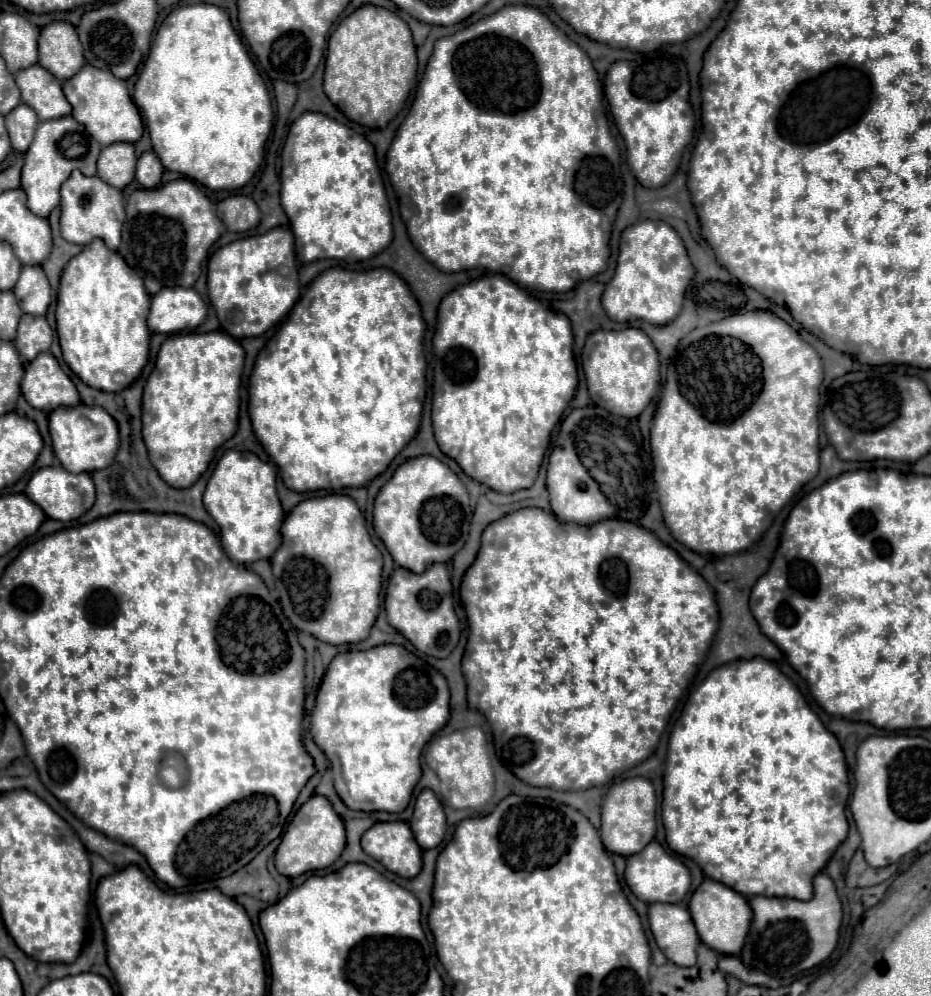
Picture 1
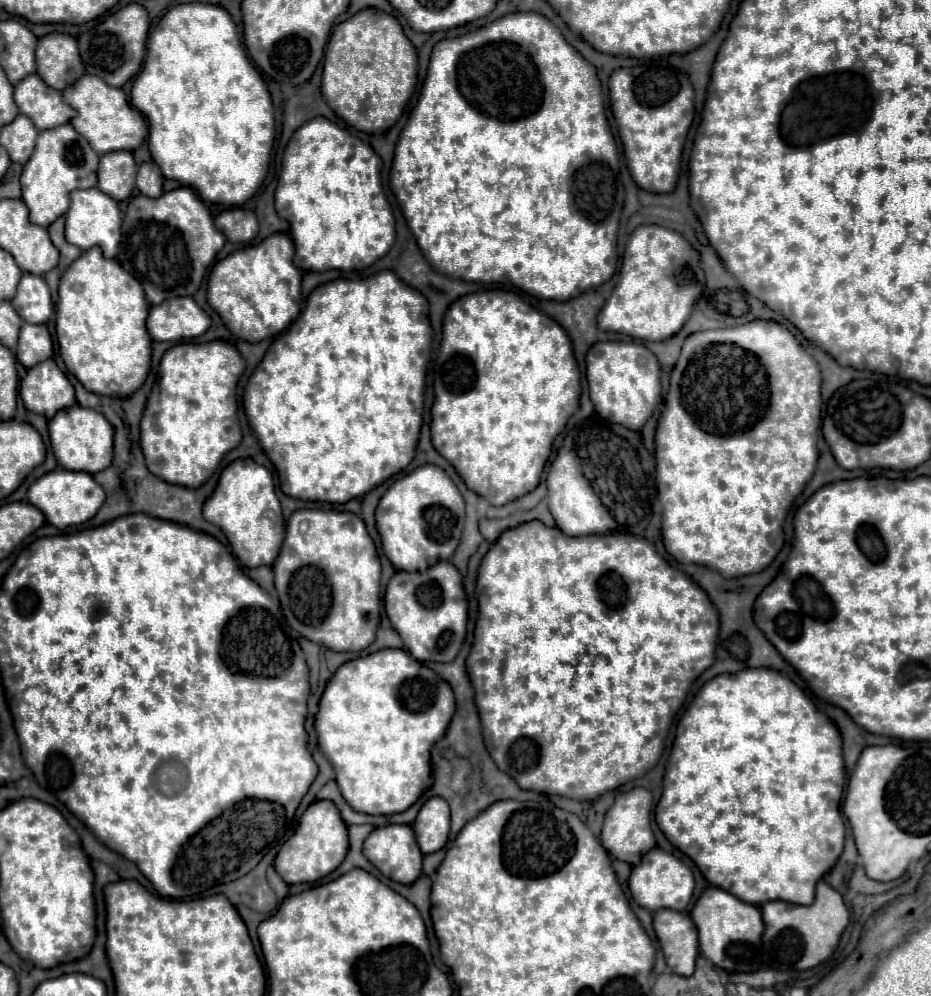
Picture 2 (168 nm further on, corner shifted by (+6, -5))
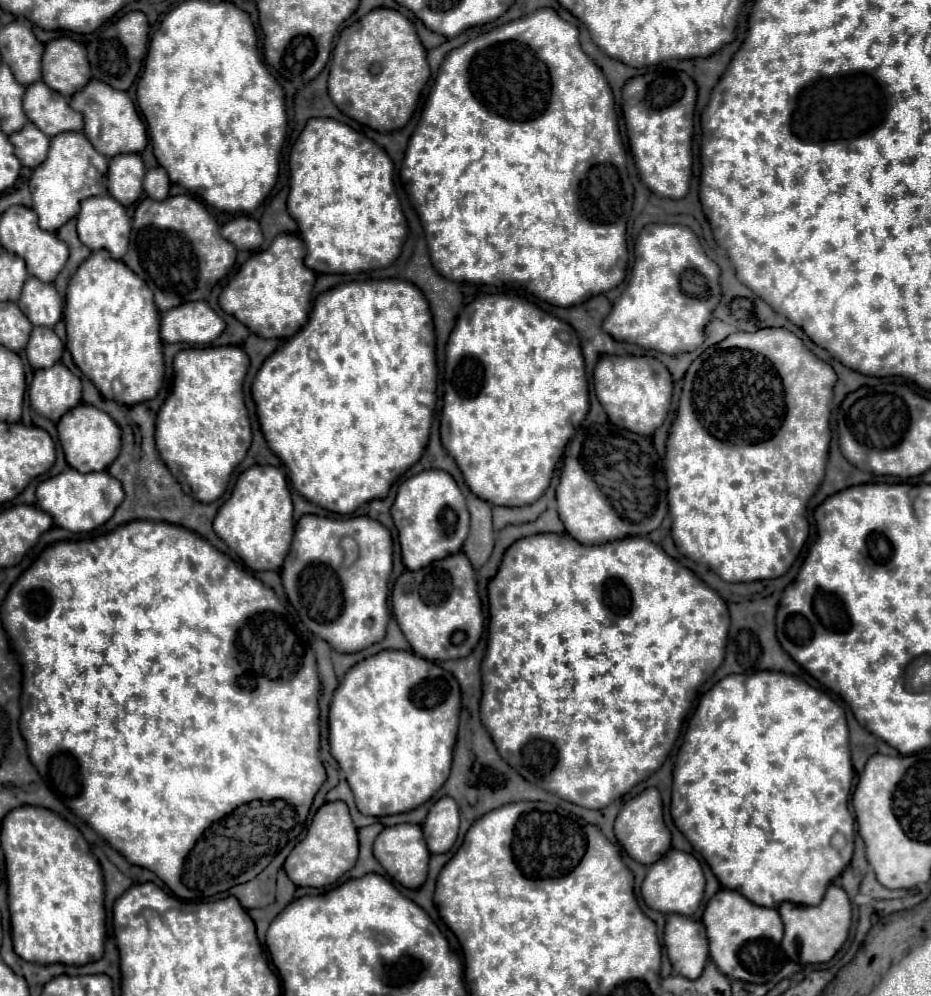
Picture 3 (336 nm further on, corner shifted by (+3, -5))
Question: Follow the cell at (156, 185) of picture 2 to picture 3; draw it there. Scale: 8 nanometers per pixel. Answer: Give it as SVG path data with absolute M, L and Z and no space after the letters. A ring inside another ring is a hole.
M154 167L146 173L144 177L144 191L150 199L162 201L168 197L168 189L170 189L170 179L166 177L166 171L162 167Z

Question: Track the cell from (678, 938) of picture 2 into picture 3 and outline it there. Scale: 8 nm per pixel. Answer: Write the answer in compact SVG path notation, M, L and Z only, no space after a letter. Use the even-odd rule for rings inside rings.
M668 915L664 945L672 967L686 979L698 979L708 959L706 929L700 921L682 915Z

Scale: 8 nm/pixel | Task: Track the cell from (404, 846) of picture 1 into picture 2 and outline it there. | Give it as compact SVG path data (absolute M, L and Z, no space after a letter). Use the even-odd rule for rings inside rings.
M385 825L369 833L363 855L389 879L411 885L421 873L423 853L409 825Z

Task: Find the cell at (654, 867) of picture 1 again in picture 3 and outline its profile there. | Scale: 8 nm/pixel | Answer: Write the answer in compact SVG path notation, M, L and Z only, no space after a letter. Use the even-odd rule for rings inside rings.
M670 849L660 861L648 867L646 879L642 883L642 899L646 901L648 907L662 911L662 913L680 913L680 915L694 915L696 909L700 907L700 901L704 897L704 873L698 863L698 859L690 853Z

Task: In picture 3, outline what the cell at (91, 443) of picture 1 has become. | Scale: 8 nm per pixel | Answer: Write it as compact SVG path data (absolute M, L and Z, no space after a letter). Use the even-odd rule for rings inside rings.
M76 405L74 409L70 409L70 413L66 413L62 421L58 421L58 435L60 435L60 443L68 465L80 473L106 471L114 461L114 457L118 457L120 445L122 445L120 429L116 421L108 413L92 405Z

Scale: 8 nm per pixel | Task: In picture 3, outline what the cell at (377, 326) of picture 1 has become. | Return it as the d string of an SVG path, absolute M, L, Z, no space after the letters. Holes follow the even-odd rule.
M387 278L368 281L368 283L352 281L352 283L338 285L326 293L322 293L314 303L308 323L264 361L264 365L260 367L260 371L252 383L252 397L258 405L260 427L262 427L266 441L268 441L268 447L288 467L292 487L308 501L312 501L332 513L346 515L346 513L354 513L362 503L368 503L372 499L384 499L388 495L392 483L422 457L422 451L426 449L426 443L430 437L432 413L436 407L436 395L434 395L436 387L436 332L428 301L424 299L422 291L413 283Z

